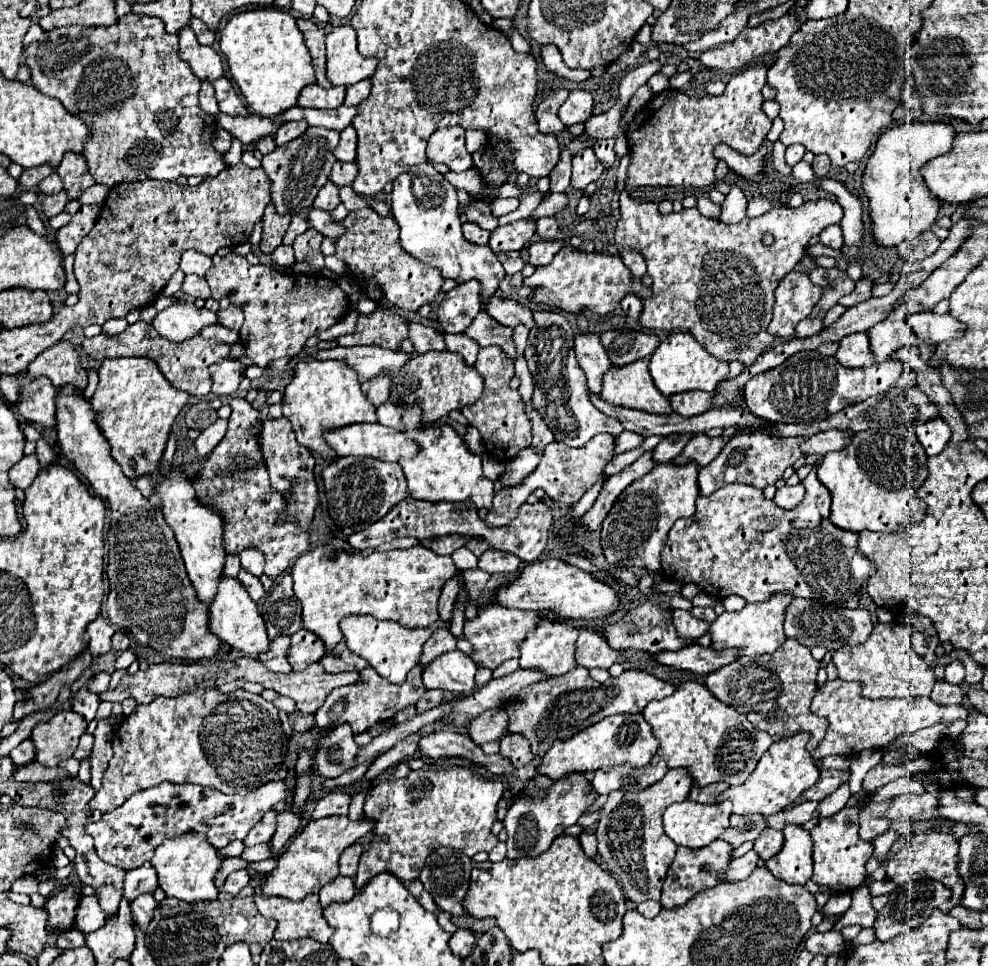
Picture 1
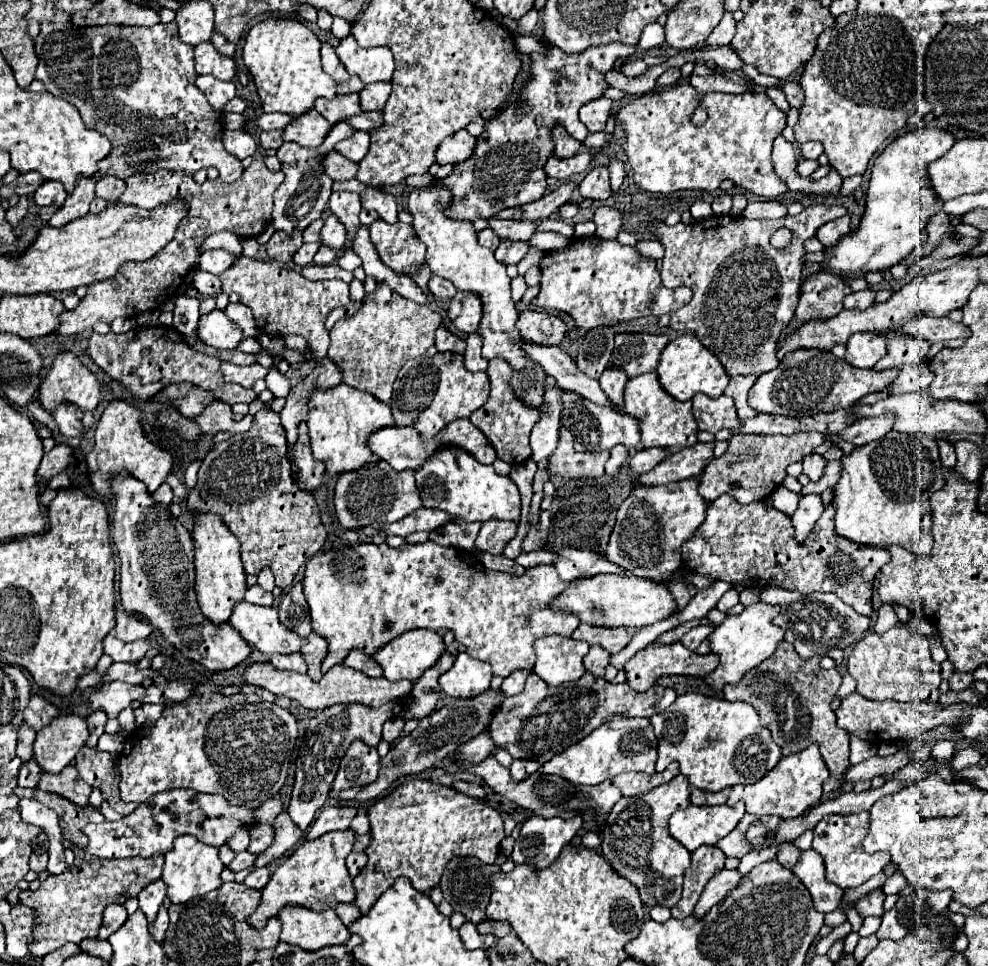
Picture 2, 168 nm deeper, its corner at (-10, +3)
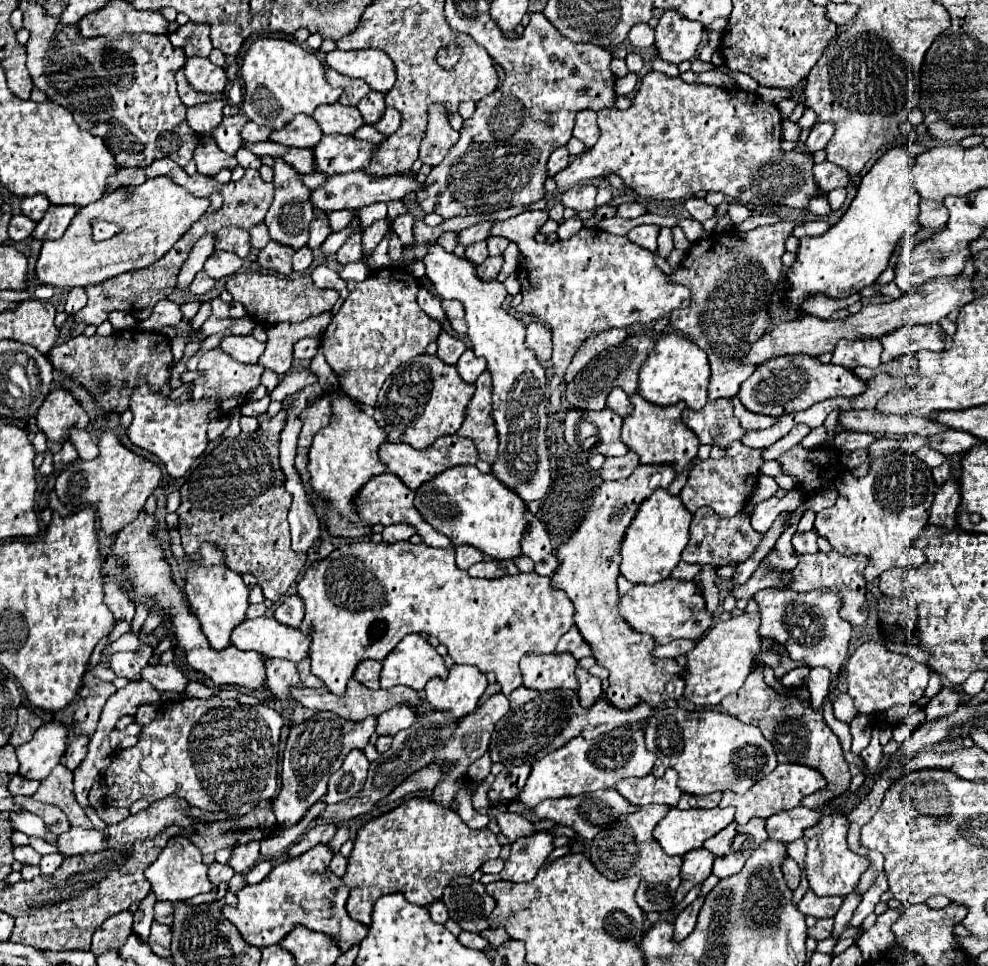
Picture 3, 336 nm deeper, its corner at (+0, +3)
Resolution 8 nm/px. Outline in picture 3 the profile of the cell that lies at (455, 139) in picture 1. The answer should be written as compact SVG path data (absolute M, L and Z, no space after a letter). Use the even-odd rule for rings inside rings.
M432 105L430 109L430 121L428 121L428 133L426 139L420 145L420 161L436 167L442 163L448 149L458 141L458 131L454 131L442 113L440 105Z

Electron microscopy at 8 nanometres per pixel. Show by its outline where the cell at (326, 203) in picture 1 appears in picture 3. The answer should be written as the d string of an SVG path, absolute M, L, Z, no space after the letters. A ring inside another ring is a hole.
M352 217L350 221L350 227L352 227L352 233L350 237L346 239L346 243L338 249L336 257L342 265L346 263L354 263L354 261L360 261L362 259L362 247L360 247L360 229L358 229L358 217Z

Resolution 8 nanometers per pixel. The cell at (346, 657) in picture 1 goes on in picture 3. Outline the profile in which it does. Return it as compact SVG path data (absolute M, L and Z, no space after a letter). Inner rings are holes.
M366 659L366 661L360 661L356 665L356 671L354 671L354 679L360 681L362 685L370 687L370 689L378 689L378 675L380 675L380 665L382 661L372 661L372 659Z

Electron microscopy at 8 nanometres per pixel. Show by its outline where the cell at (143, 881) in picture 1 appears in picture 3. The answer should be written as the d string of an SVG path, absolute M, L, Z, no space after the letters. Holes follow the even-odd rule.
M150 891L150 893L140 901L138 911L134 913L134 925L132 925L132 929L134 929L144 941L146 941L146 937L150 935L150 925L152 925L152 921L154 921L154 913L152 913L154 903L156 903L156 897L154 897L154 893Z

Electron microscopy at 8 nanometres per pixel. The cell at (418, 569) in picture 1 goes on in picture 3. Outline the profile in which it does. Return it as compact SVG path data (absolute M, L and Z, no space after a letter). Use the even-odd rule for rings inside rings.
M358 541L342 545L326 559L314 561L304 571L298 581L298 595L306 607L300 631L312 639L312 673L336 695L344 693L358 661L382 661L408 633L438 637L438 641L448 647L448 653L456 663L470 663L484 673L494 673L502 693L510 695L522 685L518 667L522 655L530 651L552 653L558 639L574 625L572 601L562 589L552 587L548 577L540 577L536 571L530 571L502 579L476 579L456 565L454 549L436 549L426 543L412 545L410 541L398 541L392 545Z

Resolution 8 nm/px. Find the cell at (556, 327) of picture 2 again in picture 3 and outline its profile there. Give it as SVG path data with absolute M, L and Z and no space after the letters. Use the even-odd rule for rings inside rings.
M526 323L526 347L534 351L538 361L548 361L552 355L552 333L542 323Z

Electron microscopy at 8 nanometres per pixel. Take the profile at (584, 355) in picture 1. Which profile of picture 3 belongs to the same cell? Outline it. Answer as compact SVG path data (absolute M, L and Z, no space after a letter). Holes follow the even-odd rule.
M612 389L608 399L606 399L606 407L616 411L620 417L626 417L630 413L630 401L628 395L622 389Z

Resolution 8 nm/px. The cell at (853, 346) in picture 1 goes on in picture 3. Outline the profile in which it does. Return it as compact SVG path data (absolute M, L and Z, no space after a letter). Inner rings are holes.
M842 339L838 341L832 353L834 355L832 363L842 365L846 369L854 369L858 365L876 369L880 365L880 353L882 353L882 345L878 339L856 339L856 341Z

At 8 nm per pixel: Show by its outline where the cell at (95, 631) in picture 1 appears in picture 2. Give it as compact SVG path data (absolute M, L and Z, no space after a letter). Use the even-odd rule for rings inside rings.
M106 635L106 639L104 639L104 653L110 655L114 661L122 661L122 663L136 665L146 655L148 649L150 649L148 639L140 639L140 641L132 641L132 643L124 643L112 635Z

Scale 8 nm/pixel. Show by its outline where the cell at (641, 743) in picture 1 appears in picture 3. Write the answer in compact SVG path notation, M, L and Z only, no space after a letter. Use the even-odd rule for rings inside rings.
M616 727L596 739L574 737L558 751L546 755L544 759L534 761L532 773L526 779L526 785L520 793L520 801L530 809L536 807L540 801L550 797L568 797L580 795L596 789L614 787L624 777L644 777L654 767L654 753L646 751L644 745L644 731L632 727Z

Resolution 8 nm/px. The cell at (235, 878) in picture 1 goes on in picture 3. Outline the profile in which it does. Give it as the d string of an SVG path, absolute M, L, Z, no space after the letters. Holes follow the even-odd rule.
M260 861L260 863L256 863L256 865L246 873L246 883L248 883L248 885L256 885L256 883L260 883L270 871L272 871L272 863L270 863L270 861Z

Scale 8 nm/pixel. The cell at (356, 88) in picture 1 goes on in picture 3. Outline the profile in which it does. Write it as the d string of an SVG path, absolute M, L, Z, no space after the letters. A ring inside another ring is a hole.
M370 91L360 103L358 103L358 111L364 117L364 123L372 125L374 121L378 121L384 113L384 95L378 91Z

